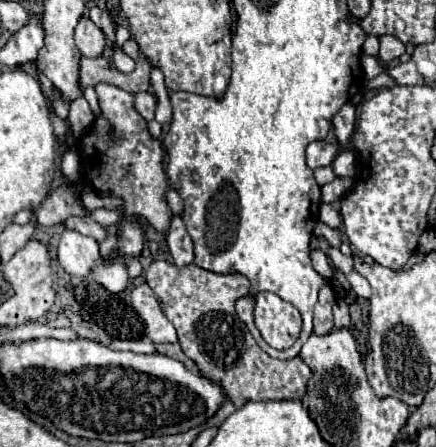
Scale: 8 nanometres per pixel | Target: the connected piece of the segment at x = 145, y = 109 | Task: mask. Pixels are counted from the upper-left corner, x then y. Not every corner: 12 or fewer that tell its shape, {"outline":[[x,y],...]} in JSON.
{"outline":[[135,96],[135,110],[149,122],[155,118],[155,98]]}

